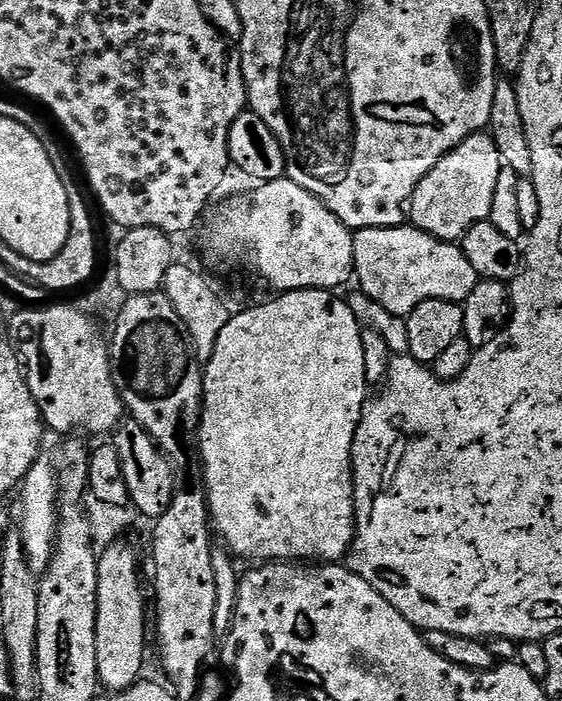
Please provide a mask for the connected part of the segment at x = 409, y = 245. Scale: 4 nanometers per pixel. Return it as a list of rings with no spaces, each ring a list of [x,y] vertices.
[[[401,226],[399,228],[362,228],[352,237],[354,246],[354,276],[360,279],[360,288],[380,308],[385,308],[392,316],[406,318],[427,300],[449,300],[458,305],[474,290],[478,277],[474,266],[466,262],[466,254],[455,243],[439,240],[426,234],[420,228]]]

